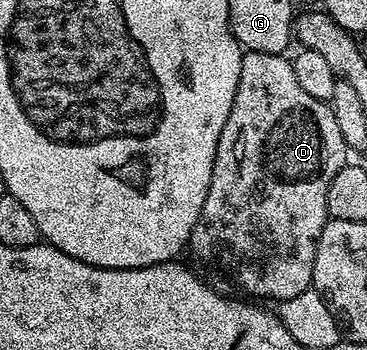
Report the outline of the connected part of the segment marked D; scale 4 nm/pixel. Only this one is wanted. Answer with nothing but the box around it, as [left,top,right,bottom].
[190,50,346,304]

